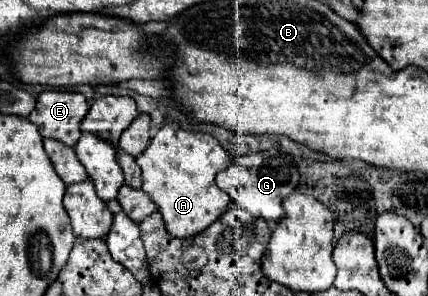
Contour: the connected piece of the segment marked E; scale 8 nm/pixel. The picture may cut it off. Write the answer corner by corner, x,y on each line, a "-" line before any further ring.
43,91
37,97
37,105
29,115
39,127
41,137
57,139
69,147
81,137
81,121
89,111
89,103
81,93
71,91

